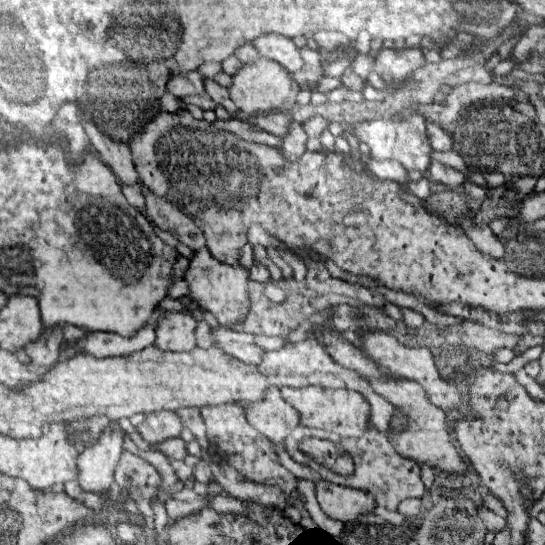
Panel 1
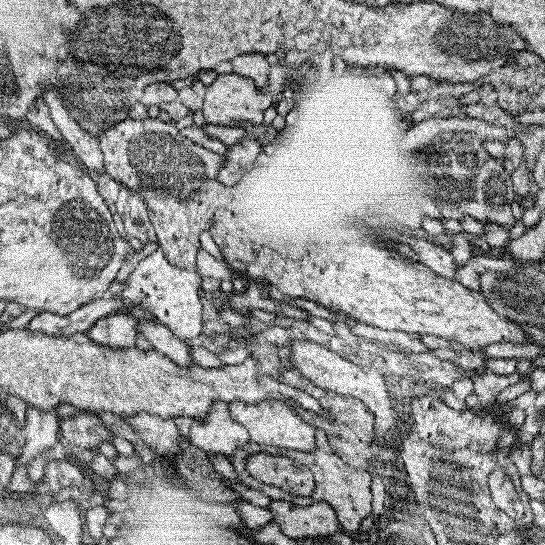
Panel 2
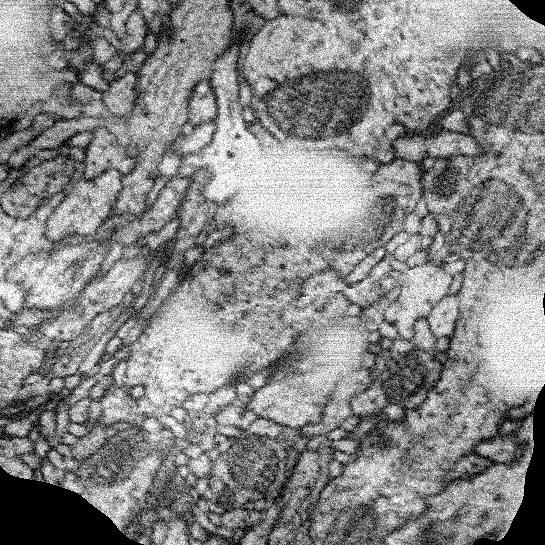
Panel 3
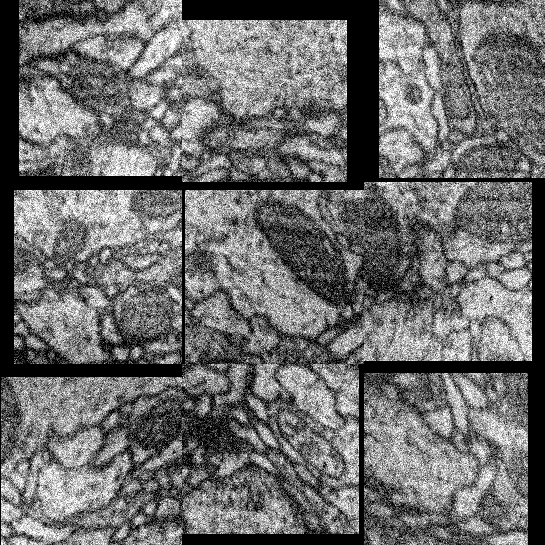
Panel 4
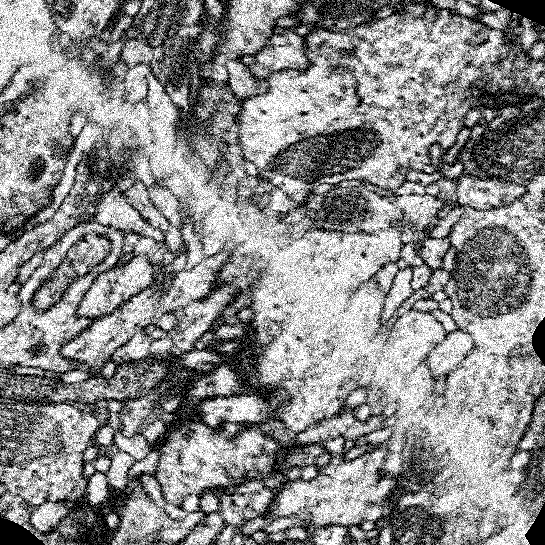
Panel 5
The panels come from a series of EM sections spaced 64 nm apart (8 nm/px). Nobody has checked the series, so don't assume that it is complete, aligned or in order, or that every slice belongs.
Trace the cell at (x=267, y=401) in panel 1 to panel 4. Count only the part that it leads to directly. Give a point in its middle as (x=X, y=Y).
(x=266, y=387)

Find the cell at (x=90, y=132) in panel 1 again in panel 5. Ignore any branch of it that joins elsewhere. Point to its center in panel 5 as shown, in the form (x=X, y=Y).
(x=480, y=195)

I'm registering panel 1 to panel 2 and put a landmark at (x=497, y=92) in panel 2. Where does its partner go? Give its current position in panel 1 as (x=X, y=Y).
(x=512, y=57)

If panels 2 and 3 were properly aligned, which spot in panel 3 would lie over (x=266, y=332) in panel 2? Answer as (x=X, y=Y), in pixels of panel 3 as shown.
(x=149, y=255)

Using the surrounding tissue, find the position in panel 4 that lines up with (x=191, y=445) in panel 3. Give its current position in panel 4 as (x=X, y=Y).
(x=477, y=396)

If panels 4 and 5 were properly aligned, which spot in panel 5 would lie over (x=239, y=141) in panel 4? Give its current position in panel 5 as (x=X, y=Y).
(x=227, y=271)

